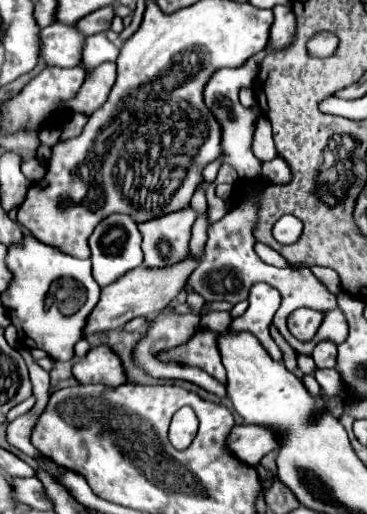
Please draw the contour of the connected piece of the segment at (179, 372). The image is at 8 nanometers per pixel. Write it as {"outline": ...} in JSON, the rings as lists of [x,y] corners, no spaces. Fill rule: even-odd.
{"outline":[[[165,307],[153,321],[149,321],[149,329],[147,329],[147,335],[137,343],[135,347],[135,359],[137,363],[147,369],[147,373],[151,377],[157,377],[157,379],[185,379],[185,381],[191,381],[211,393],[217,393],[217,395],[225,395],[223,391],[223,383],[219,383],[215,377],[211,377],[209,373],[205,373],[203,369],[197,369],[197,367],[187,367],[187,365],[179,365],[179,363],[163,363],[157,359],[157,355],[165,349],[173,349],[173,347],[179,347],[183,343],[187,343],[193,333],[199,329],[199,317],[185,317],[185,315],[175,315],[169,307]]]}

